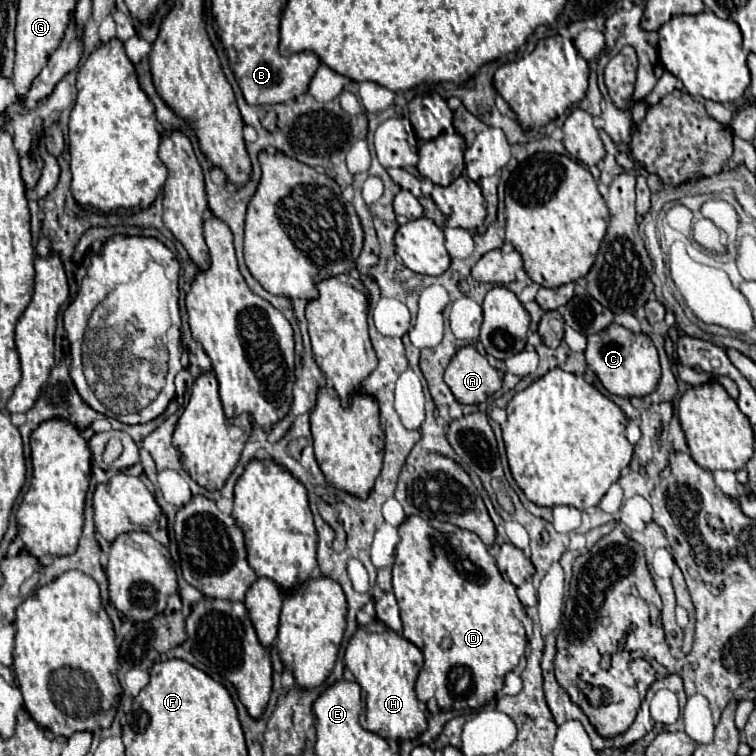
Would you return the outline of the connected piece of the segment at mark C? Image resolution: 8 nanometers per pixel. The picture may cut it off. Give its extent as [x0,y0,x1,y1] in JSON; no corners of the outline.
[584,324,661,398]

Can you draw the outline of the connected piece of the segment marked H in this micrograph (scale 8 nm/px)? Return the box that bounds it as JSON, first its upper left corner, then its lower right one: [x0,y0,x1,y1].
[346,622,428,740]

